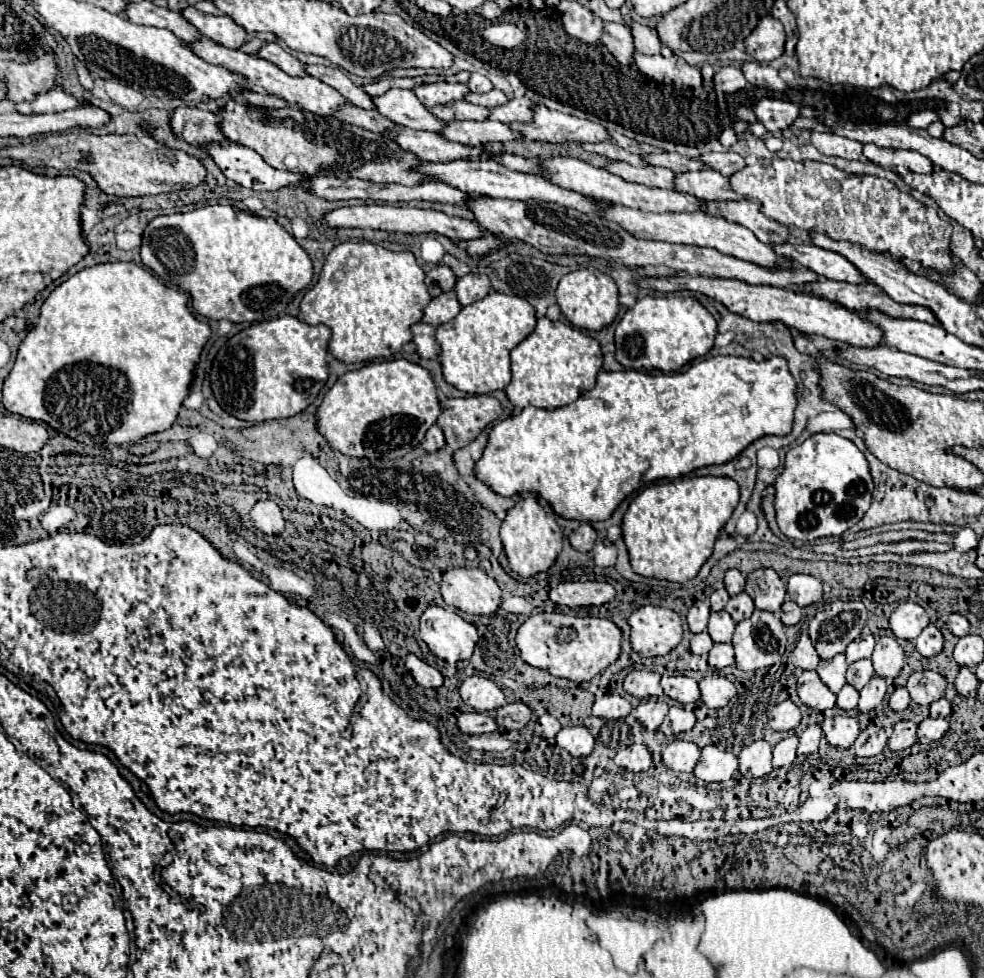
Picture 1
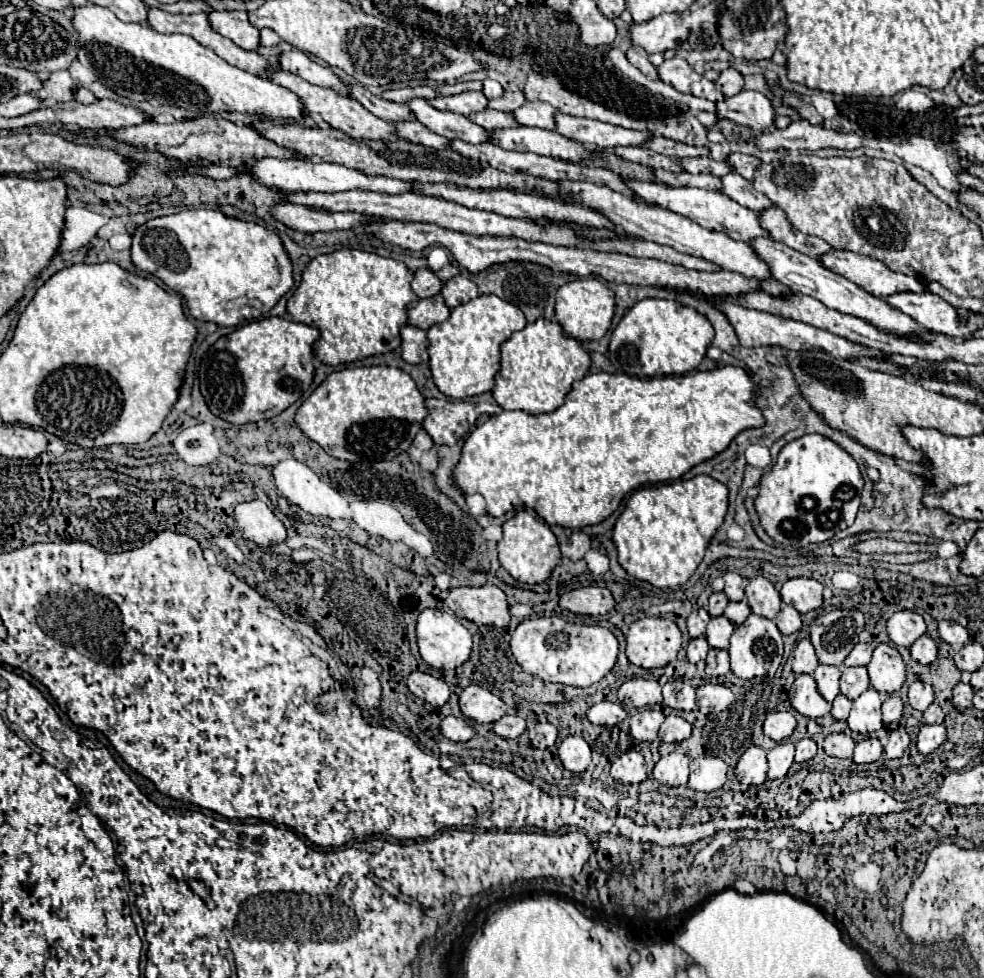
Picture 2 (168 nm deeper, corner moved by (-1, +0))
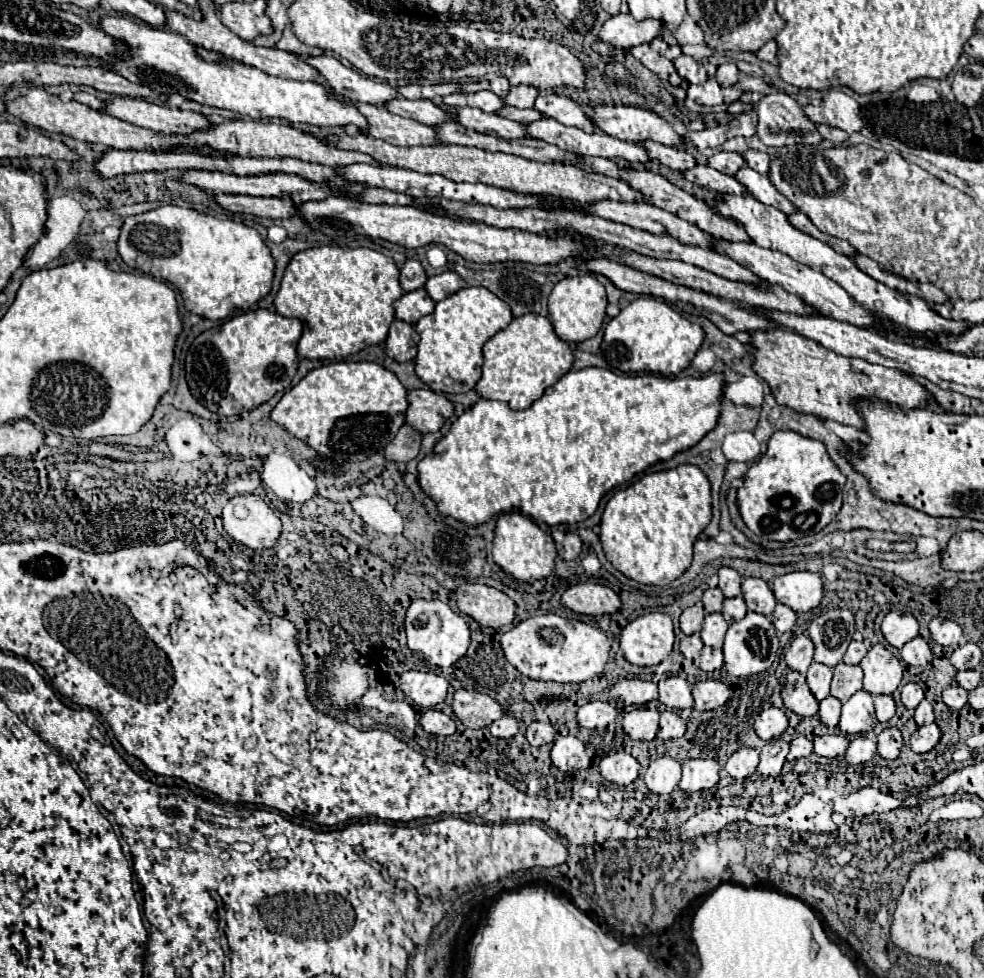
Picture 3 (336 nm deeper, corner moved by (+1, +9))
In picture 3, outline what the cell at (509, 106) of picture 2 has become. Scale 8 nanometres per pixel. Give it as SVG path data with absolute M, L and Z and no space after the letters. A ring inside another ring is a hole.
M520 84L520 86L512 86L508 96L502 98L502 102L508 106L516 106L516 108L532 108L536 96L538 96L538 90L534 86Z

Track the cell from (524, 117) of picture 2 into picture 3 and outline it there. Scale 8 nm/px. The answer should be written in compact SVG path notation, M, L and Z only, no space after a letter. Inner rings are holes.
M558 94L538 96L534 110L538 110L542 116L558 120L560 124L576 126L586 132L594 132L594 124L588 120L586 112L574 100L570 100L566 96L558 96Z

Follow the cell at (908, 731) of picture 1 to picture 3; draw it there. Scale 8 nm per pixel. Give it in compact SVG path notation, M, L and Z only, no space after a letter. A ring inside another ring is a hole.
M886 728L878 736L878 754L886 760L898 758L902 746L904 746L904 740L902 740L902 734L900 734L898 728Z

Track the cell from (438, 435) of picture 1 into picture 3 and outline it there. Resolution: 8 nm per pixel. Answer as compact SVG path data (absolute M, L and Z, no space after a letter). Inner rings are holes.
M404 424L404 426L400 428L398 436L384 448L384 456L386 456L388 460L404 462L404 464L406 464L406 462L410 462L412 458L418 456L418 452L420 452L420 442L422 442L422 434L420 434L416 428Z

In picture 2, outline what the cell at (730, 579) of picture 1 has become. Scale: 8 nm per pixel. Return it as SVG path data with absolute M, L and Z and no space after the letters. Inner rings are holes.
M726 573L724 575L726 587L724 593L730 601L742 601L744 599L744 579L738 573Z

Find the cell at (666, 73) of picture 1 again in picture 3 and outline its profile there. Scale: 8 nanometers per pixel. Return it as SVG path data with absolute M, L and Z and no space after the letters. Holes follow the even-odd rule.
M686 54L678 56L678 58L674 60L674 66L676 66L676 72L678 72L684 80L688 80L690 84L702 84L702 82L706 82L706 78L708 78L708 74L706 74L706 70L702 68L702 64L700 64L700 62L694 62L694 58L690 58L690 56L686 56Z

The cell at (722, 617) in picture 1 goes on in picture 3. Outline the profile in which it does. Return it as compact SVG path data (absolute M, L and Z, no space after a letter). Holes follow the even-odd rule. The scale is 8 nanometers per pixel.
M720 612L706 614L704 624L702 624L702 642L712 648L722 648L726 630L728 630L728 622L724 620Z

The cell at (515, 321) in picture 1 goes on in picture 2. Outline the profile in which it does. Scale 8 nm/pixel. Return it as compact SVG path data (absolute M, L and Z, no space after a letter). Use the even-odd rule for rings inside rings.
M478 295L476 299L454 307L444 323L428 329L430 373L440 393L452 399L468 399L490 391L500 369L500 345L524 327L524 313L496 295Z

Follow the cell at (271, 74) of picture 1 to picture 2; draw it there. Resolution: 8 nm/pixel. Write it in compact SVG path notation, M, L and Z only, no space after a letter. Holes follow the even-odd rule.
M272 71L272 73L266 73L264 77L278 83L278 85L282 85L282 87L288 87L290 91L294 91L304 101L304 107L306 107L306 111L310 115L324 117L324 121L328 121L334 129L340 129L340 131L348 133L352 139L380 139L380 141L396 141L396 139L400 139L392 123L386 123L386 121L378 119L376 115L372 115L364 105L360 105L352 97L342 97L342 95L338 95L336 91L332 91L328 87L312 85L312 83L304 81L302 77L296 77L294 73L288 73L288 71Z

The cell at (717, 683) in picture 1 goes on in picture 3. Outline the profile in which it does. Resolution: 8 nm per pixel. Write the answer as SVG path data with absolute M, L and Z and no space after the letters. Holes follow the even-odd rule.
M704 680L704 682L694 684L692 696L696 700L696 710L714 710L726 704L730 690L720 680Z

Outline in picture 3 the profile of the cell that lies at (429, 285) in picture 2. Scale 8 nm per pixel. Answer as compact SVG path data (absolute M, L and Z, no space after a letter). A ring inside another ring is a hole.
M406 260L404 268L400 268L400 286L404 292L414 292L426 284L428 276L420 264L420 260Z

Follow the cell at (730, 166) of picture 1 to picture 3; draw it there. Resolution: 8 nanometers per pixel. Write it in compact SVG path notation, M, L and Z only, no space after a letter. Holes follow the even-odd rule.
M746 150L746 152L742 152L742 158L746 160L746 164L752 168L752 170L756 170L756 172L760 172L760 174L768 174L768 162L770 162L770 156L766 154L766 152L760 152L760 150Z

